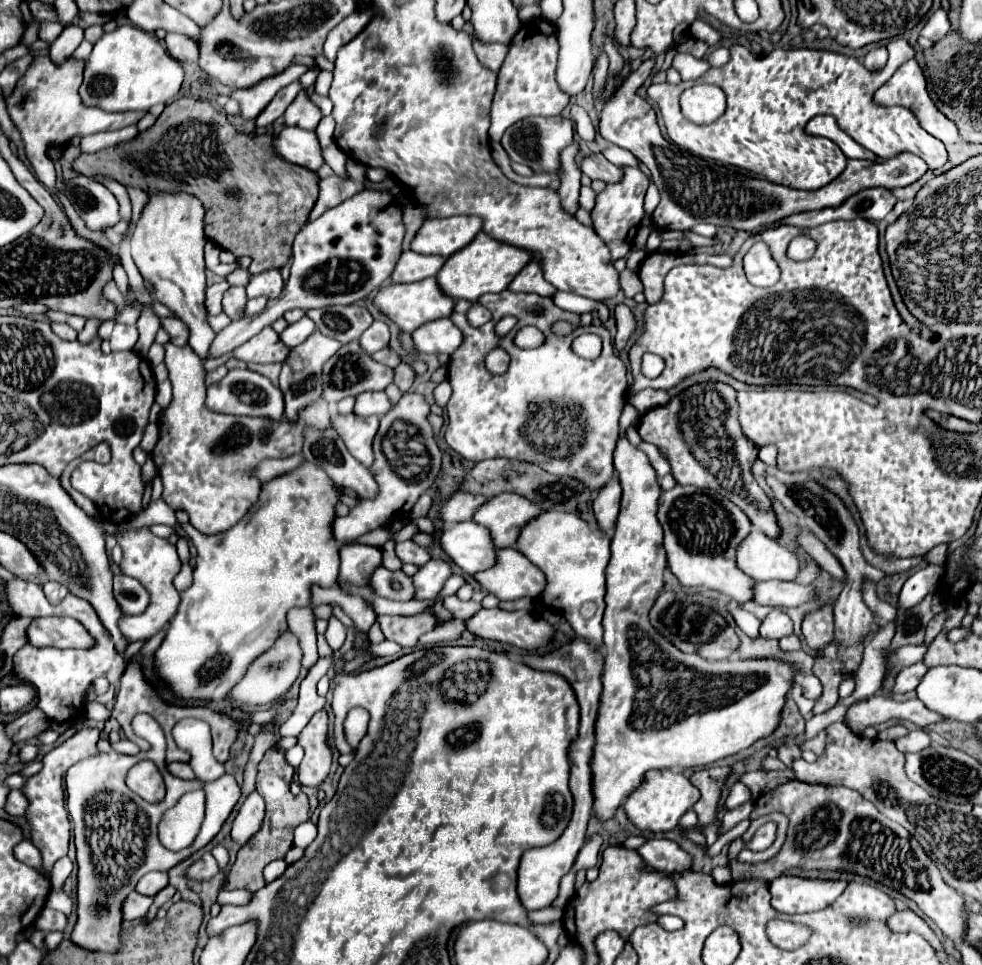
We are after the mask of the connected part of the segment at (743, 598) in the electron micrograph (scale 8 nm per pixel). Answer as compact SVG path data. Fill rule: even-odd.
M676 485L662 493L658 519L664 529L668 567L682 585L720 591L740 605L752 601L756 581L736 565L736 549L752 527L742 509L714 489Z

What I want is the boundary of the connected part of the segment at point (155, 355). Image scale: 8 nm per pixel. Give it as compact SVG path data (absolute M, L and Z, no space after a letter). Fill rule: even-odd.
M152 343L152 347L150 347L146 359L150 361L152 367L156 367L158 363L162 363L162 361L164 361L164 345L160 345L160 343Z

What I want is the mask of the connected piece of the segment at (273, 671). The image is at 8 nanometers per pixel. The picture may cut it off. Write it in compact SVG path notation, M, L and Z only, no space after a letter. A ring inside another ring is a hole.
M288 631L284 633L284 637L280 637L280 641L276 641L276 645L272 645L272 649L268 649L268 653L260 655L250 667L248 673L242 677L242 681L230 691L232 697L236 697L238 703L250 703L254 707L258 705L268 705L276 699L282 699L286 695L286 691L290 689L290 685L296 681L298 671L300 671L300 659L302 659L302 649L298 645L298 639Z

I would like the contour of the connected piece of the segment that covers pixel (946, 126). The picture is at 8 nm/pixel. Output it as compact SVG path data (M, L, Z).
M912 59L912 61L906 61L906 63L892 75L892 79L890 79L888 83L884 83L884 85L874 93L872 99L876 101L876 105L882 105L882 107L902 105L902 107L910 109L910 111L918 117L922 129L928 131L932 137L940 139L944 145L950 145L950 143L960 141L960 135L958 135L956 125L954 125L946 115L942 115L942 113L936 109L934 101L930 99L930 95L928 95L928 91L926 91L926 79L924 79L924 73L922 73L920 65L918 65L914 59Z

